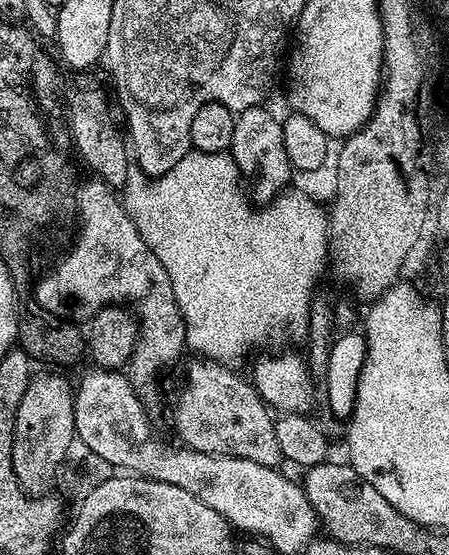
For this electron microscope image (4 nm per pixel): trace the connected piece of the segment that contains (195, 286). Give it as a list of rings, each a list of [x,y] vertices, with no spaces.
[[[191,150],[186,153],[184,158],[180,158],[180,162],[169,165],[165,169],[166,173],[159,180],[146,180],[145,174],[136,167],[138,166],[130,166],[127,170],[126,183],[120,192],[120,203],[125,208],[130,221],[136,226],[140,238],[144,238],[148,250],[152,250],[152,254],[156,254],[156,258],[160,258],[160,266],[164,266],[164,270],[168,274],[172,294],[176,298],[176,306],[180,310],[182,321],[186,327],[186,348],[189,351],[198,352],[194,354],[199,357],[227,366],[234,366],[237,365],[237,360],[244,359],[253,348],[258,348],[261,344],[268,343],[269,340],[280,339],[289,328],[294,336],[302,338],[307,335],[310,302],[316,292],[314,283],[318,280],[318,271],[321,270],[322,264],[324,268],[328,260],[327,218],[322,212],[322,204],[319,201],[314,201],[312,197],[305,196],[302,192],[283,190],[277,193],[273,200],[269,201],[268,206],[250,208],[251,201],[249,199],[246,201],[242,197],[242,188],[238,185],[240,173],[238,167],[234,164],[234,157],[226,152]]]

